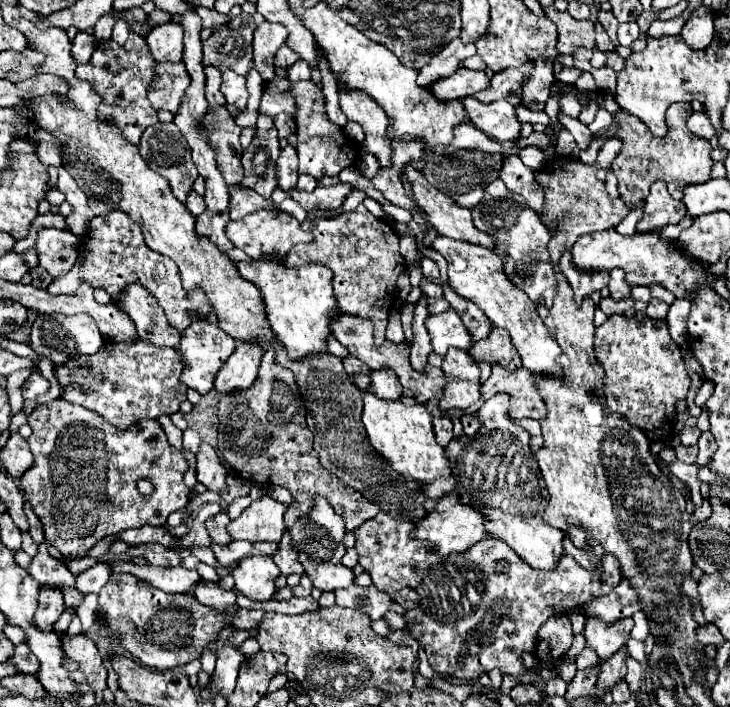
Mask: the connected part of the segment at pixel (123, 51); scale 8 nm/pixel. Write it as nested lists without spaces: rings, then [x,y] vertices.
[[[132,32],[124,46],[118,46],[114,40],[100,42],[90,62],[76,68],[76,78],[90,82],[94,92],[102,98],[98,104],[98,118],[104,122],[112,122],[112,126],[120,128],[124,138],[128,138],[128,142],[132,142],[134,146],[140,144],[140,136],[146,130],[146,126],[158,122],[158,112],[148,102],[152,82],[154,78],[158,78],[154,66],[156,60],[152,58],[144,38]]]

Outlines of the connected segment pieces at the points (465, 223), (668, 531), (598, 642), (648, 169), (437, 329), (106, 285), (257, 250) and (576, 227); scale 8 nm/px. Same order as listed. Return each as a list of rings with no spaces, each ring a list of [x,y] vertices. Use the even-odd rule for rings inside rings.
[[[410,164],[406,166],[406,174],[408,174],[408,180],[412,182],[412,194],[416,196],[418,204],[422,206],[422,210],[426,210],[428,214],[428,220],[432,220],[432,226],[436,226],[436,230],[440,232],[440,236],[446,236],[446,238],[452,238],[452,240],[462,240],[462,242],[470,242],[470,244],[476,244],[476,246],[482,246],[482,248],[488,248],[492,252],[496,252],[498,248],[498,242],[496,238],[492,238],[492,234],[486,234],[482,230],[478,230],[472,222],[472,212],[468,208],[460,208],[450,196],[446,196],[444,192],[436,190],[418,170],[414,170]]]
[[[558,278],[558,294],[550,308],[548,318],[544,320],[550,336],[560,344],[562,356],[560,364],[564,366],[564,380],[548,380],[536,378],[540,396],[548,406],[548,418],[542,422],[542,436],[544,448],[536,452],[536,460],[540,472],[546,480],[550,492],[548,504],[548,522],[558,526],[566,532],[566,536],[574,542],[574,546],[592,554],[588,540],[598,540],[604,548],[602,558],[592,558],[594,566],[602,570],[604,556],[612,554],[620,564],[620,574],[624,580],[632,584],[642,604],[680,604],[682,600],[682,584],[684,574],[692,570],[692,556],[688,550],[688,536],[690,528],[696,524],[696,518],[686,512],[686,498],[674,486],[674,482],[658,468],[656,460],[652,458],[646,432],[634,424],[630,424],[622,414],[610,412],[604,406],[604,394],[598,388],[602,382],[602,366],[594,358],[594,302],[586,298],[582,306],[574,304],[572,288],[568,286],[566,278]],[[568,516],[578,518],[580,526],[568,524]]]
[[[588,618],[582,634],[586,638],[586,646],[590,646],[602,660],[608,660],[626,646],[632,624],[632,618],[624,618],[612,624],[604,624],[598,618]]]
[[[688,102],[672,104],[666,114],[668,134],[658,138],[648,132],[648,128],[644,126],[642,120],[620,110],[620,112],[612,114],[612,124],[610,124],[610,126],[616,126],[616,130],[612,134],[608,134],[608,128],[604,128],[594,136],[602,142],[608,142],[610,138],[622,140],[622,150],[612,162],[612,172],[618,178],[618,192],[626,204],[642,204],[648,196],[652,182],[656,182],[656,180],[664,180],[668,184],[668,192],[678,200],[684,196],[682,194],[684,186],[710,180],[710,172],[712,172],[712,164],[714,164],[714,160],[710,156],[712,146],[708,140],[696,138],[696,134],[692,134],[686,128],[686,120],[692,116],[692,112],[694,110]]]
[[[448,308],[438,316],[428,316],[426,328],[432,338],[432,348],[440,356],[444,356],[452,346],[460,350],[470,348],[470,334],[464,328],[460,316],[452,308]]]
[[[118,210],[92,218],[90,230],[82,238],[76,264],[64,276],[56,278],[46,290],[52,294],[70,294],[76,292],[82,282],[90,284],[94,290],[106,290],[114,304],[120,302],[120,296],[126,290],[126,286],[144,286],[158,300],[170,326],[174,326],[178,332],[186,330],[194,320],[204,320],[208,314],[214,314],[204,290],[198,286],[194,290],[184,290],[178,266],[170,258],[164,258],[162,254],[150,250],[144,242],[140,226],[128,214]]]
[[[264,210],[260,214],[248,214],[248,218],[242,218],[242,220],[230,220],[226,224],[226,234],[234,242],[236,248],[244,250],[254,260],[262,260],[262,258],[284,260],[286,254],[292,250],[292,246],[312,240],[312,236],[308,236],[304,230],[300,230],[300,222],[294,216],[290,216],[286,212],[268,214]]]
[[[558,158],[552,162],[552,170],[536,170],[536,178],[546,194],[542,220],[544,220],[544,224],[548,224],[548,228],[554,234],[552,244],[548,244],[552,264],[556,264],[562,250],[564,248],[570,250],[572,242],[576,242],[576,238],[580,238],[582,234],[614,228],[628,214],[628,208],[620,198],[612,200],[606,194],[604,182],[600,182],[596,178],[594,168],[588,164],[582,164],[580,160],[572,162],[572,160]]]

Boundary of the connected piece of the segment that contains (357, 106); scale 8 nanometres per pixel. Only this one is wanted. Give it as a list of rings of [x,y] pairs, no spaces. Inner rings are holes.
[[[340,90],[340,108],[342,112],[358,122],[366,138],[362,142],[362,150],[370,152],[378,158],[382,168],[392,168],[392,142],[386,136],[388,130],[388,118],[384,118],[384,110],[376,106],[370,98],[364,98],[364,94],[344,94]]]

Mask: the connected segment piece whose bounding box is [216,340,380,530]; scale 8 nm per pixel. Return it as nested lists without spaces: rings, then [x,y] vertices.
[[[276,340],[270,342],[268,350],[262,356],[258,378],[248,390],[238,390],[238,392],[228,394],[228,396],[232,396],[230,402],[218,402],[218,446],[216,448],[220,450],[220,456],[226,460],[226,464],[234,470],[234,474],[238,474],[242,478],[250,478],[256,484],[284,486],[292,494],[294,504],[286,510],[288,528],[294,526],[294,520],[300,518],[302,512],[306,514],[308,506],[312,506],[312,496],[322,494],[328,498],[328,502],[334,506],[334,510],[344,516],[346,530],[354,530],[368,518],[376,516],[380,512],[380,506],[376,502],[364,498],[362,492],[354,490],[352,486],[342,482],[338,476],[330,474],[330,470],[326,470],[320,464],[320,456],[318,456],[318,452],[314,452],[314,434],[306,424],[306,408],[302,404],[302,394],[298,390],[294,374],[292,374],[292,370],[286,370],[284,366],[280,366],[276,362],[278,346],[280,344]]]

